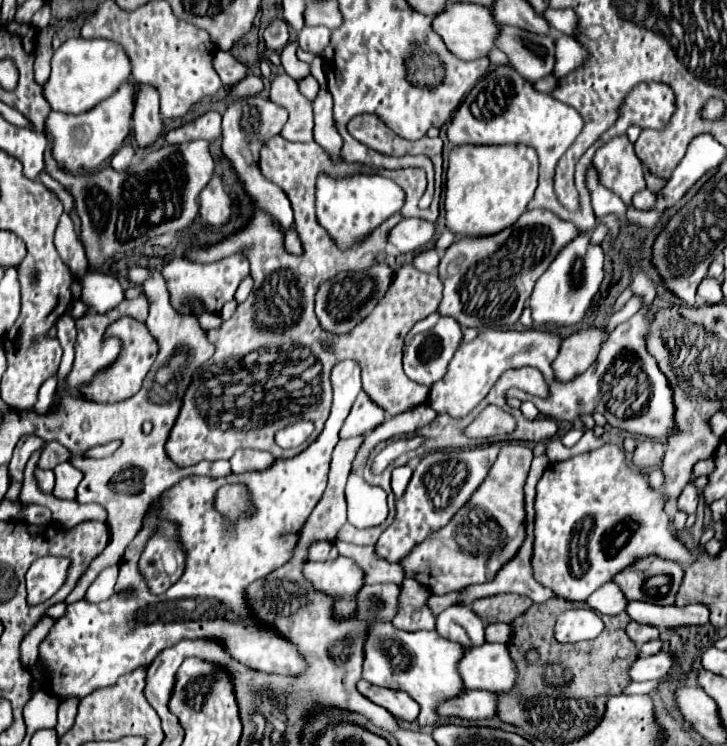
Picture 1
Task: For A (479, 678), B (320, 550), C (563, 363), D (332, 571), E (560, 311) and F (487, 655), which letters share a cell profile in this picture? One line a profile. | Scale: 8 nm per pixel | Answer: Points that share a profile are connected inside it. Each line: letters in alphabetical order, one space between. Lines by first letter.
A F
B
C
D
E

